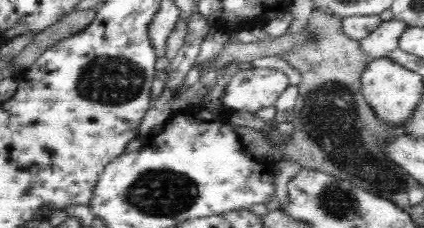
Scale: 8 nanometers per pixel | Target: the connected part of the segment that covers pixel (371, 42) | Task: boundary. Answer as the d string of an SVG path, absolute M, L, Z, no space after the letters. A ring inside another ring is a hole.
M401 19L382 20L369 34L358 40L362 51L372 58L381 58L399 47L402 32L408 27Z

